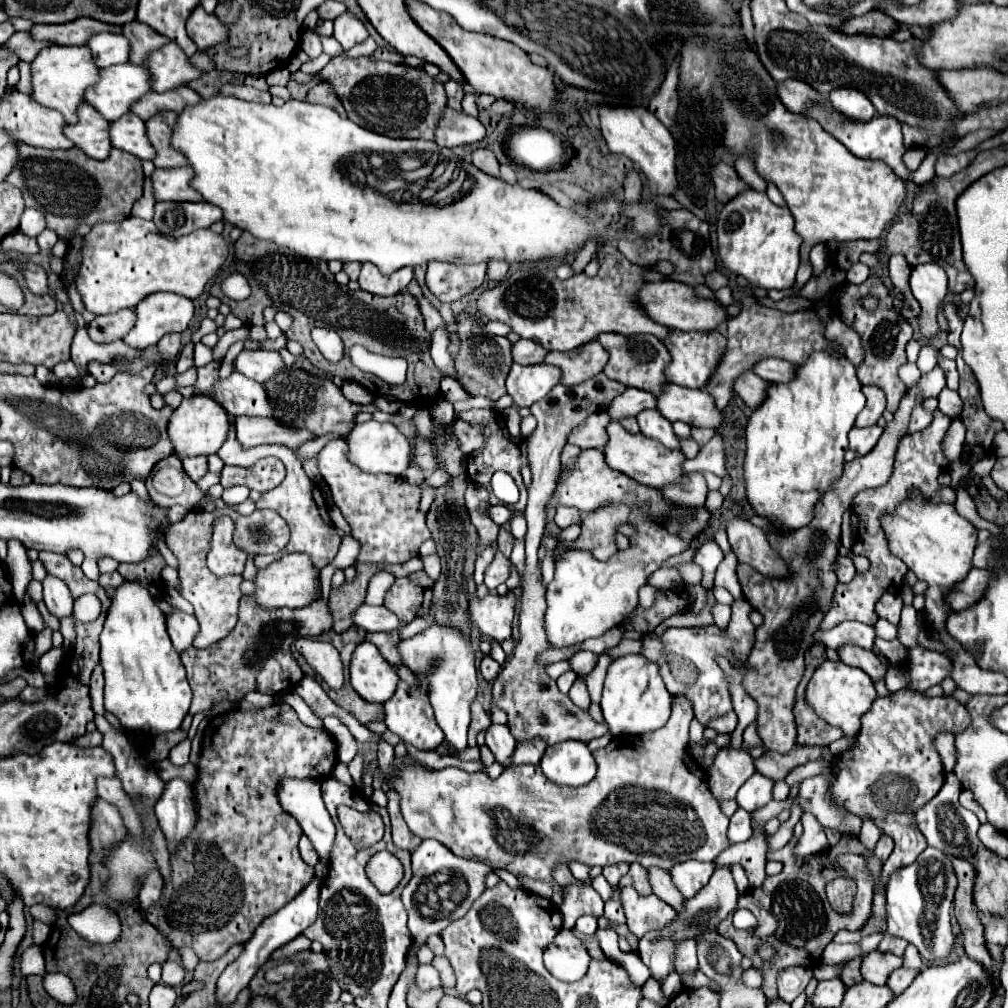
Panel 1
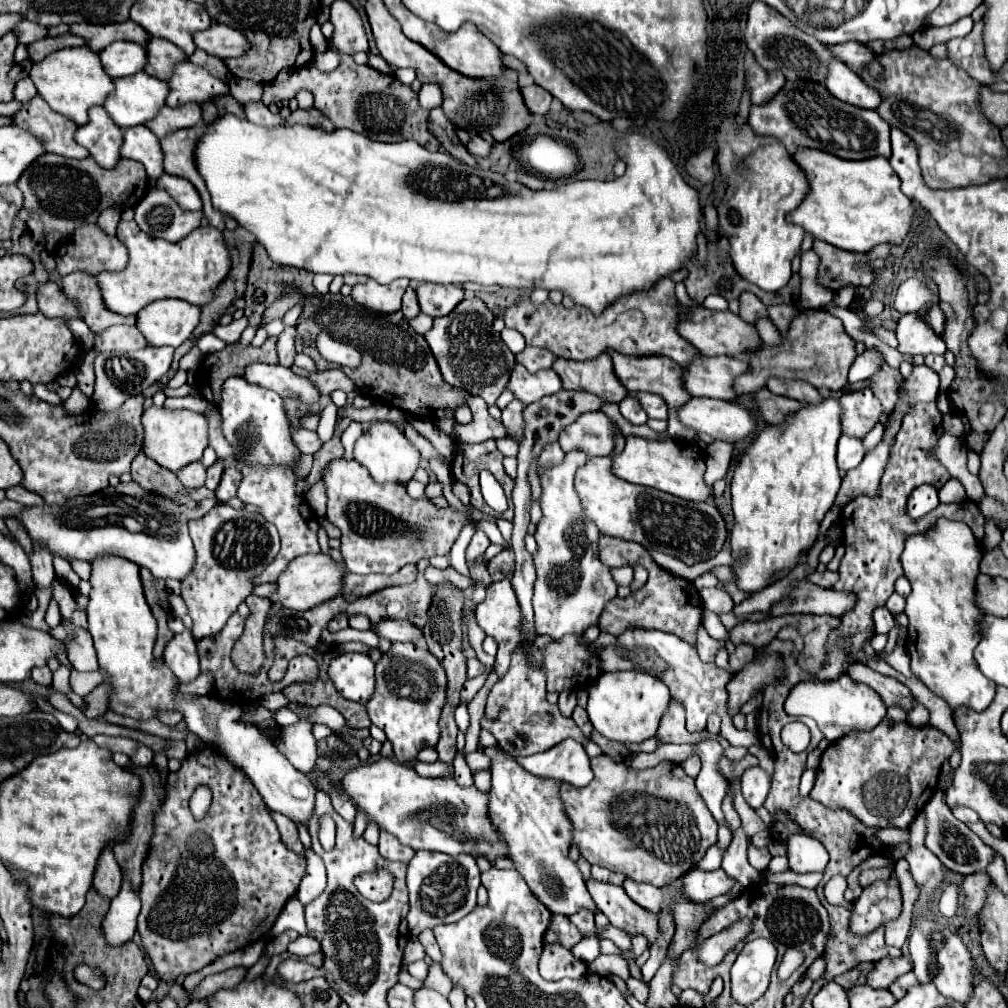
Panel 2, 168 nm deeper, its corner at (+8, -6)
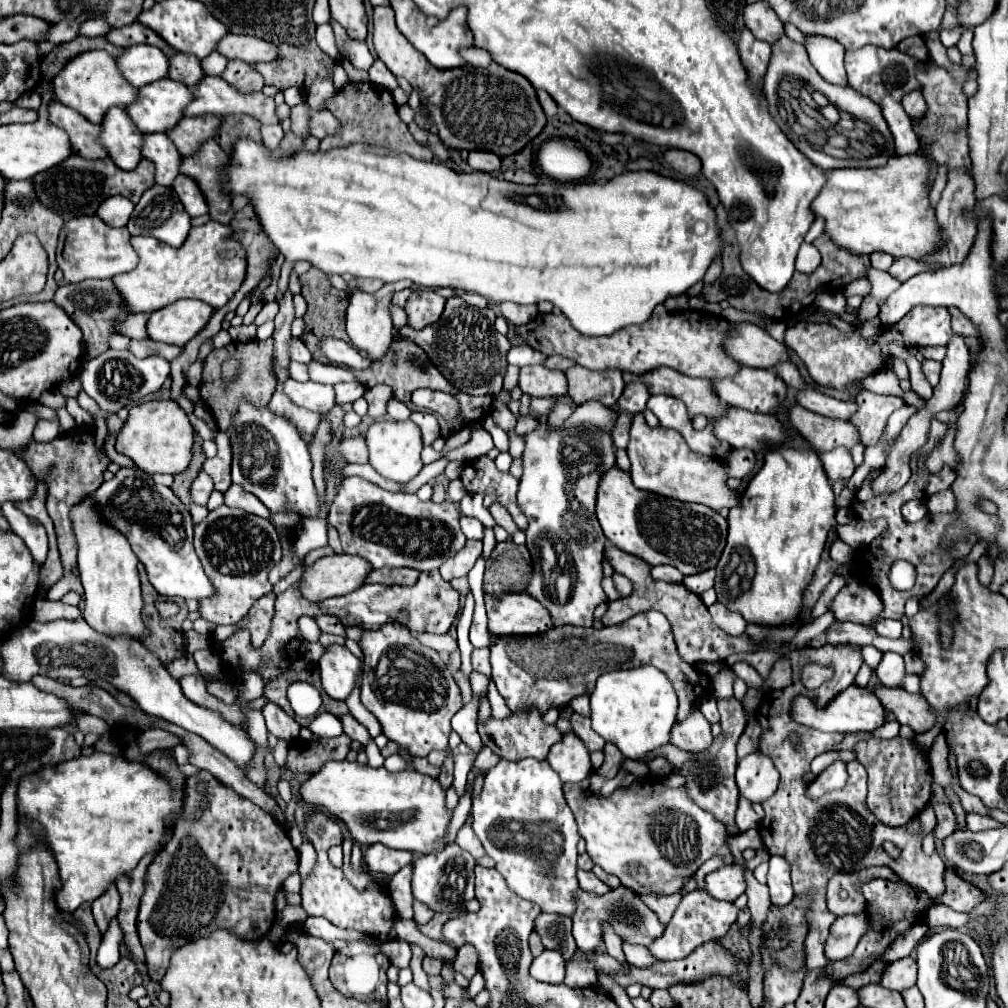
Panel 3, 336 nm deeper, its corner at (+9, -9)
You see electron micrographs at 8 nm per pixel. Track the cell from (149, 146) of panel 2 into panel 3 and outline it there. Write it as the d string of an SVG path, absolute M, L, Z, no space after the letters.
M166 133L160 135L144 135L144 157L154 161L156 165L156 183L170 187L172 181L180 173L180 163L182 155L176 149L176 145L170 141Z

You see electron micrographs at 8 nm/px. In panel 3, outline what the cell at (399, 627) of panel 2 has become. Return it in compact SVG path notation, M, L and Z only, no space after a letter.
M416 633L416 637L420 639L420 643L436 649L438 653L454 653L458 649L458 643L456 639L450 635L450 633L444 633L444 635L432 635L432 633Z

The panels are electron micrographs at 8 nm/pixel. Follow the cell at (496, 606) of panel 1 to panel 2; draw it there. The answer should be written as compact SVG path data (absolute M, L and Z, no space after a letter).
M505 578L501 582L495 582L487 590L487 598L477 606L475 618L479 628L493 636L499 650L495 668L499 676L503 676L505 668L509 668L509 656L513 652L513 644L517 644L517 620L521 620L521 612L517 608L517 598L513 596L511 582Z

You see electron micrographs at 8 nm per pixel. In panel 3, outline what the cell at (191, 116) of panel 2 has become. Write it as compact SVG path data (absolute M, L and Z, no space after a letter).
M202 115L202 117L184 117L178 127L168 131L168 137L176 143L178 151L184 157L194 155L206 139L212 139L220 129L220 117Z

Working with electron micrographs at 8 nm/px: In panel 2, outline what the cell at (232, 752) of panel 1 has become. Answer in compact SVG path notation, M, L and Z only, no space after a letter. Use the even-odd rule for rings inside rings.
M199 744L183 760L181 768L167 778L165 800L155 814L155 834L149 856L143 862L143 908L137 918L137 932L159 978L173 982L179 974L197 972L215 958L265 938L285 902L297 892L301 878L307 874L305 868L305 858L289 852L281 842L277 824L271 812L265 810L249 776L233 766L213 744ZM197 786L207 786L213 792L213 802L203 820L195 820L189 810L189 800Z

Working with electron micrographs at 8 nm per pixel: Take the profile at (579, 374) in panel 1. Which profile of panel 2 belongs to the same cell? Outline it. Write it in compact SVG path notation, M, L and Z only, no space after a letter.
M599 354L597 358L585 362L557 358L553 370L559 374L565 390L593 392L605 396L609 402L621 402L623 396L627 396L613 372L613 364L607 354Z

